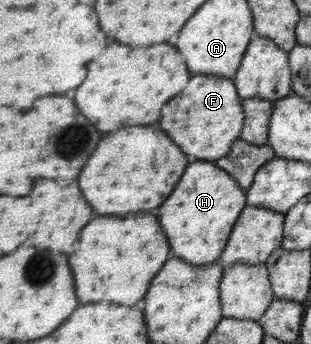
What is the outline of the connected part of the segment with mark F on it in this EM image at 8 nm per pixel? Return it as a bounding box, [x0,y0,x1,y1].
[159,76,244,162]

